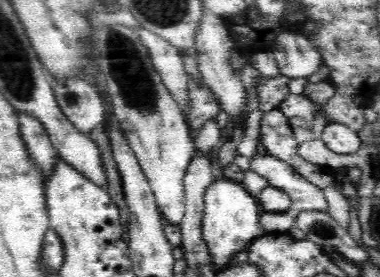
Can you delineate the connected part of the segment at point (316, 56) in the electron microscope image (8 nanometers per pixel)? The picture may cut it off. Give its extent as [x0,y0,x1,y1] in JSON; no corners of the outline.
[270,31,323,78]

